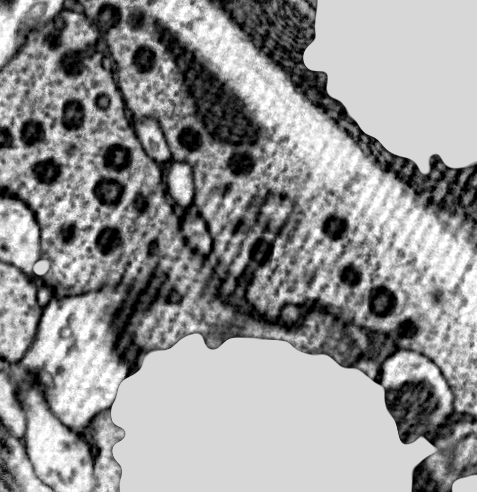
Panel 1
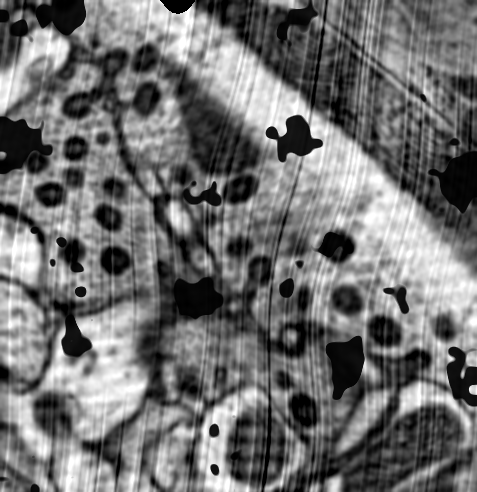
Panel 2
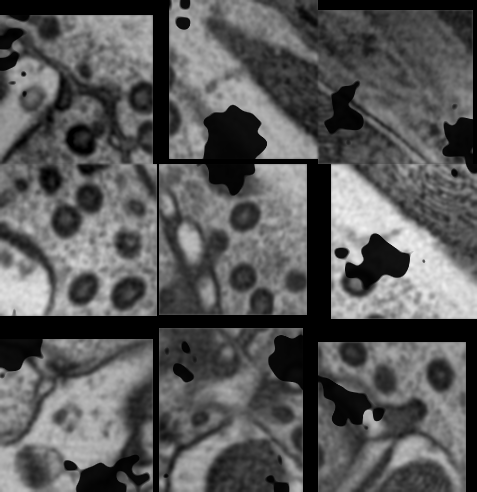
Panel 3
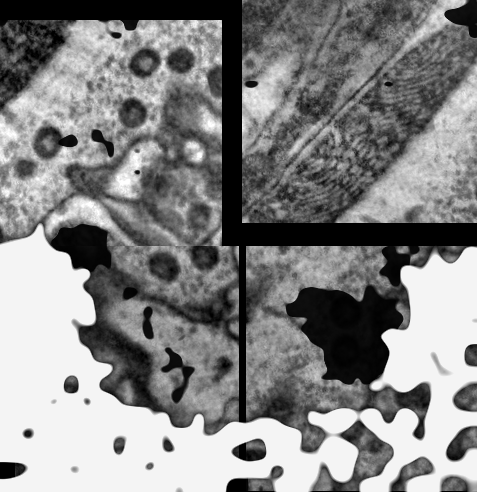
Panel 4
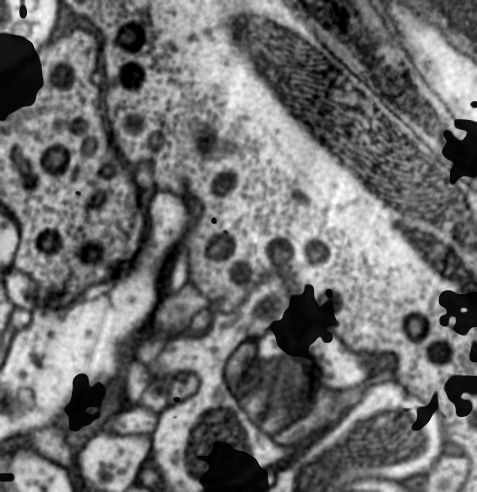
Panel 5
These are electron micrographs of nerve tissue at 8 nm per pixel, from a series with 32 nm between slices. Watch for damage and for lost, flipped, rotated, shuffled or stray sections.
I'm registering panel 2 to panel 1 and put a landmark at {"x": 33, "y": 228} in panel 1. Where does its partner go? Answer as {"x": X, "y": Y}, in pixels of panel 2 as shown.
{"x": 37, "y": 246}

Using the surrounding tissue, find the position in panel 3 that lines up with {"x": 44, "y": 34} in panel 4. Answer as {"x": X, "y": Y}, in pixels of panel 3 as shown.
{"x": 462, "y": 242}

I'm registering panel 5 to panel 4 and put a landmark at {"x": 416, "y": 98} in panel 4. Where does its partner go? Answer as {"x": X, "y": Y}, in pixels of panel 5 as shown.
{"x": 296, "y": 83}

